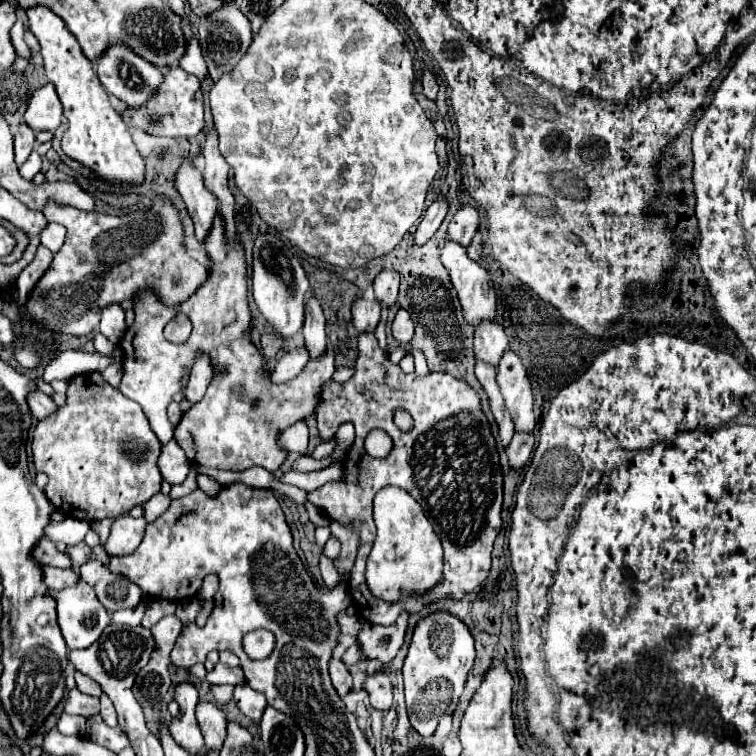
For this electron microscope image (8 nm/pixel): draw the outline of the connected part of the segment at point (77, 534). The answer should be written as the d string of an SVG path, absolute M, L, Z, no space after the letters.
M65 518L63 522L47 526L47 538L51 538L53 542L61 540L67 546L75 546L83 542L87 530L89 530L89 522L77 520L77 518Z

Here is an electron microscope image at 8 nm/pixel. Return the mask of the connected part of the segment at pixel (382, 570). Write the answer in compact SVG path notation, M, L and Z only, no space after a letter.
M385 486L375 494L373 500L373 518L377 524L377 538L373 544L373 550L367 558L367 584L371 588L371 592L386 602L397 602L407 597L410 593L419 594L429 592L435 584L443 579L443 548L441 548L441 540L435 534L433 526L429 524L429 520L423 514L423 508L419 506L419 502L405 490L397 488L397 486Z

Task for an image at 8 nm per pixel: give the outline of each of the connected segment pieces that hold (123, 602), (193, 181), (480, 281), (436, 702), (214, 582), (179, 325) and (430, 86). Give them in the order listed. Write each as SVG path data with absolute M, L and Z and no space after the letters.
M89 560L79 570L81 580L87 582L99 602L107 608L107 612L115 612L121 608L135 608L141 602L143 590L133 584L129 578L111 572L105 564L97 560Z
M189 162L181 164L181 168L177 170L177 176L175 176L175 182L187 204L189 216L195 224L195 236L201 244L205 244L205 240L213 228L213 220L217 216L217 200L203 186L201 172Z
M445 242L445 248L441 250L441 262L451 274L451 282L457 290L457 298L461 302L465 320L473 326L477 326L477 322L483 322L483 320L495 320L495 316L497 316L497 298L495 298L493 284L491 284L491 278L489 278L487 270L481 268L477 262L469 260L467 250L463 246L457 246L455 242Z
M445 610L421 618L413 630L409 652L403 664L405 700L411 726L421 736L431 736L441 714L457 708L463 684L475 660L475 640L461 618Z
M209 574L209 576L203 580L203 584L201 584L197 596L203 598L203 600L213 600L217 588L219 588L219 580L217 580L217 576L215 576L215 574Z
M182 313L178 314L173 320L174 322L170 321L164 329L165 338L173 343L185 343L191 334L191 322L187 316Z
M425 72L423 74L423 78L421 78L421 84L423 84L423 94L427 96L427 98L431 98L431 100L435 100L435 96L437 96L437 82L435 82L435 78L433 78L433 74L431 72Z

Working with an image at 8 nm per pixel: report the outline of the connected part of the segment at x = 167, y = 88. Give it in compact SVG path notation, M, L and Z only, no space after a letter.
M167 66L163 82L157 86L153 96L141 108L127 108L133 126L153 134L169 138L189 138L203 130L203 94L201 84L195 76L183 72L181 68Z

